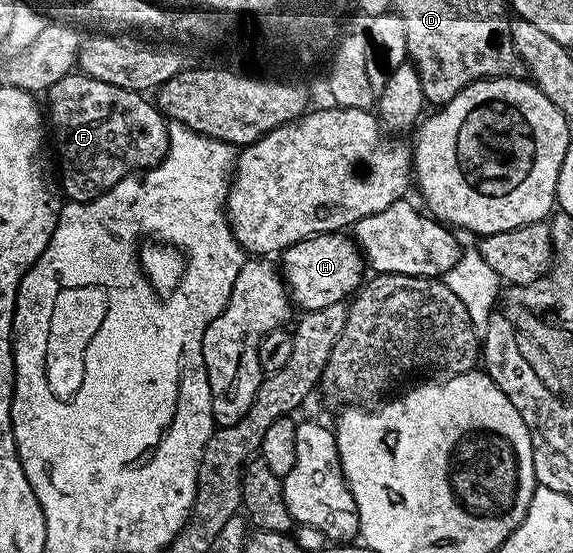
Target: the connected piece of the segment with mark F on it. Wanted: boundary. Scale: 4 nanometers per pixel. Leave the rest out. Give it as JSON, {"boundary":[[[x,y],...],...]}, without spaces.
{"boundary":[[[82,72],[65,75],[46,91],[49,126],[55,129],[59,162],[63,165],[61,190],[70,201],[93,200],[121,179],[150,170],[167,154],[168,119],[160,114],[158,106],[143,98],[138,90],[117,88],[117,84],[93,80]]]}

